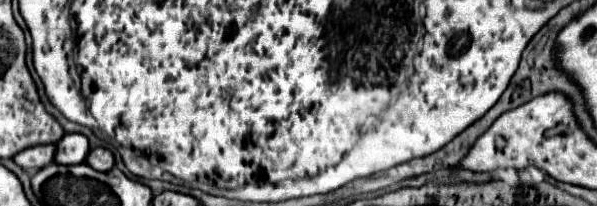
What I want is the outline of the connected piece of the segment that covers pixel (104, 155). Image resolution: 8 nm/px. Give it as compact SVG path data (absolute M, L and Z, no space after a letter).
M95 147L95 149L89 151L89 157L87 157L85 163L91 165L93 169L97 169L97 171L109 171L115 165L115 157L113 157L113 153L109 149Z

